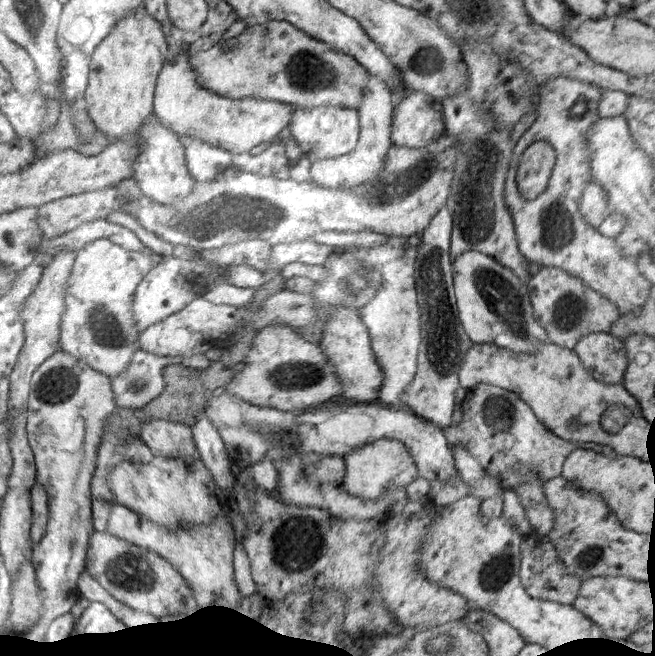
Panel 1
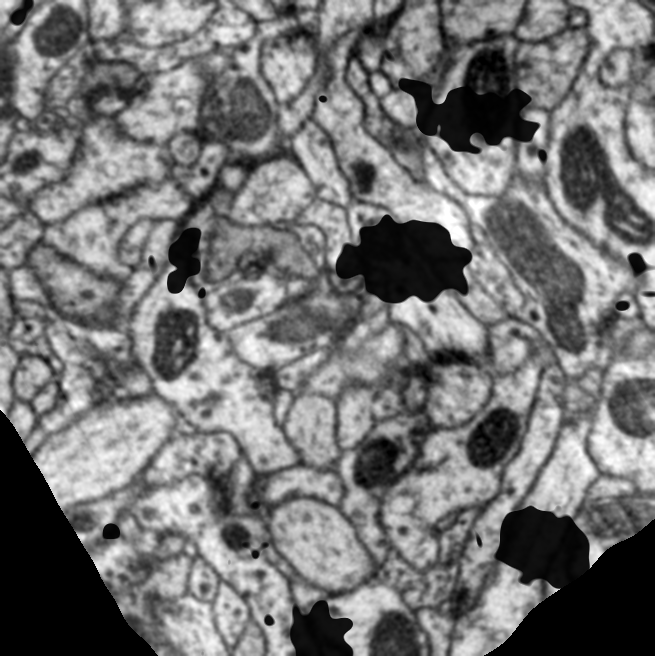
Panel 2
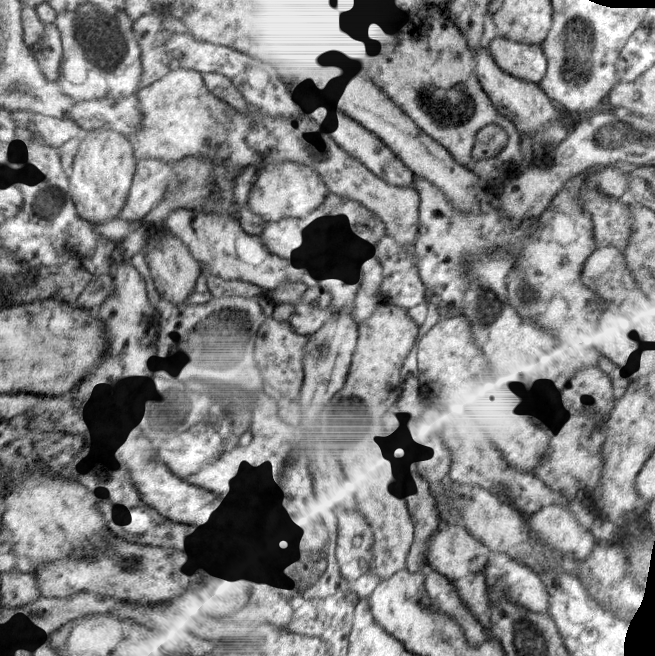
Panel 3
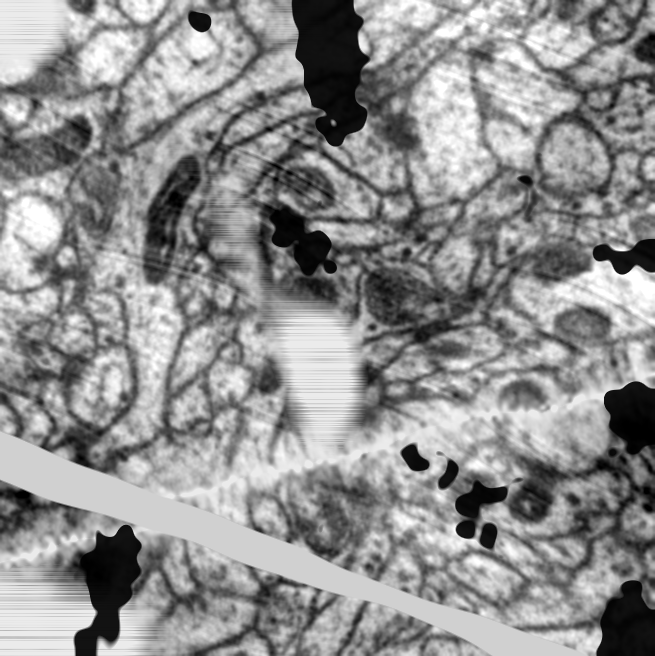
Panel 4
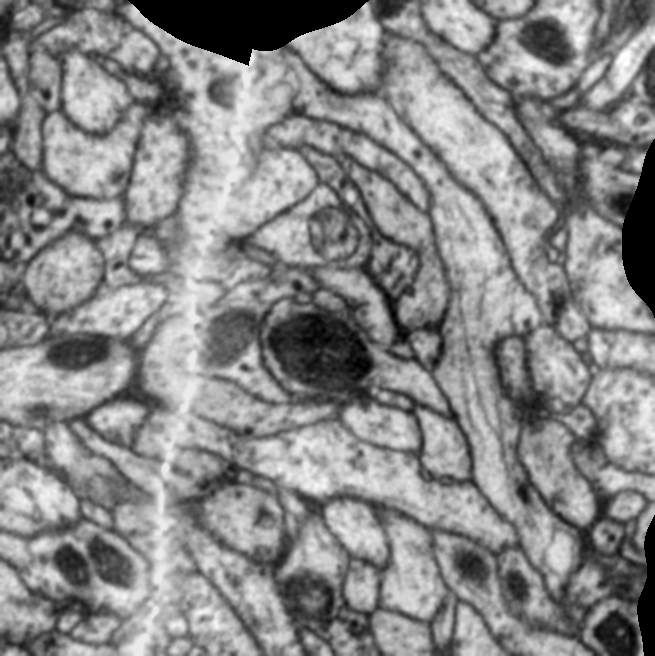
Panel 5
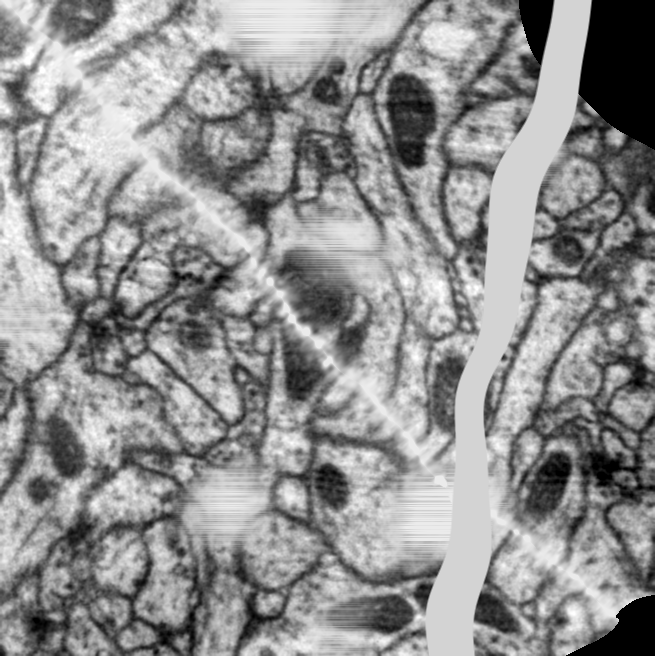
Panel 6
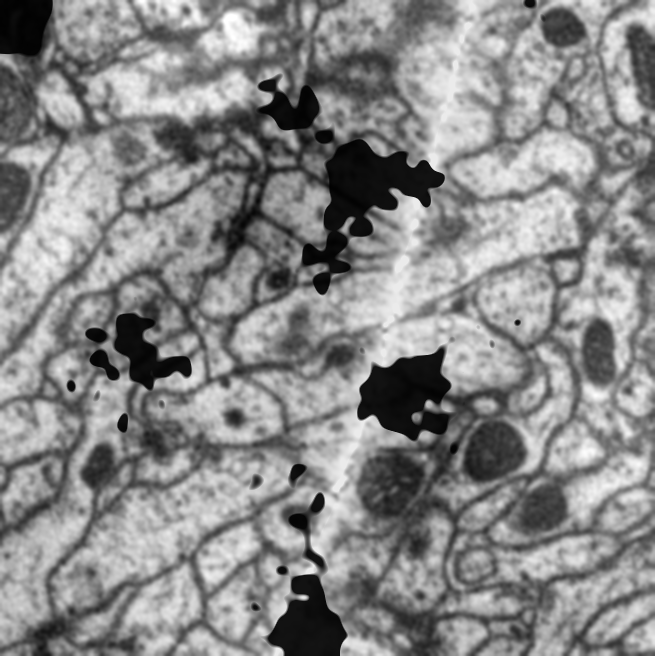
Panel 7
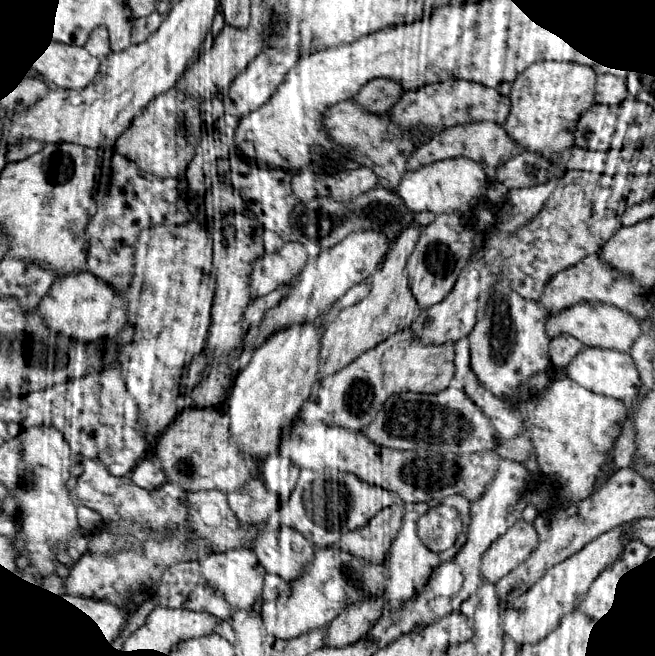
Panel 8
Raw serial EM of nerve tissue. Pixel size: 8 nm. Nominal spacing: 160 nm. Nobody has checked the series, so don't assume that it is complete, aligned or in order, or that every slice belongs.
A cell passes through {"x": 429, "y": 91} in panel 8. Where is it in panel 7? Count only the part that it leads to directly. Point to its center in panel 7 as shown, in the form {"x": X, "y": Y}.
{"x": 72, "y": 369}

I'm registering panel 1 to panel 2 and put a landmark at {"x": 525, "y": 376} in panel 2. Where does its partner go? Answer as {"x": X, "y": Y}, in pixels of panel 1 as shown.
{"x": 392, "y": 104}

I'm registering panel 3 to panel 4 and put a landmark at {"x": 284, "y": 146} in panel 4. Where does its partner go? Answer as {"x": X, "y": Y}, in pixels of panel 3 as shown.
{"x": 360, "y": 199}

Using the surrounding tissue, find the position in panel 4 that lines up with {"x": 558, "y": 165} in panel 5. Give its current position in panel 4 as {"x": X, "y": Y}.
{"x": 76, "y": 118}

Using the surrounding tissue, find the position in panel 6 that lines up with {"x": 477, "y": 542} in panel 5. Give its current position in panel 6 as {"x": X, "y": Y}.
{"x": 383, "y": 103}

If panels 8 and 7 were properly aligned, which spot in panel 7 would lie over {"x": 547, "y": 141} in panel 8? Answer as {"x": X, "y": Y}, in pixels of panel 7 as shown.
{"x": 79, "y": 461}

